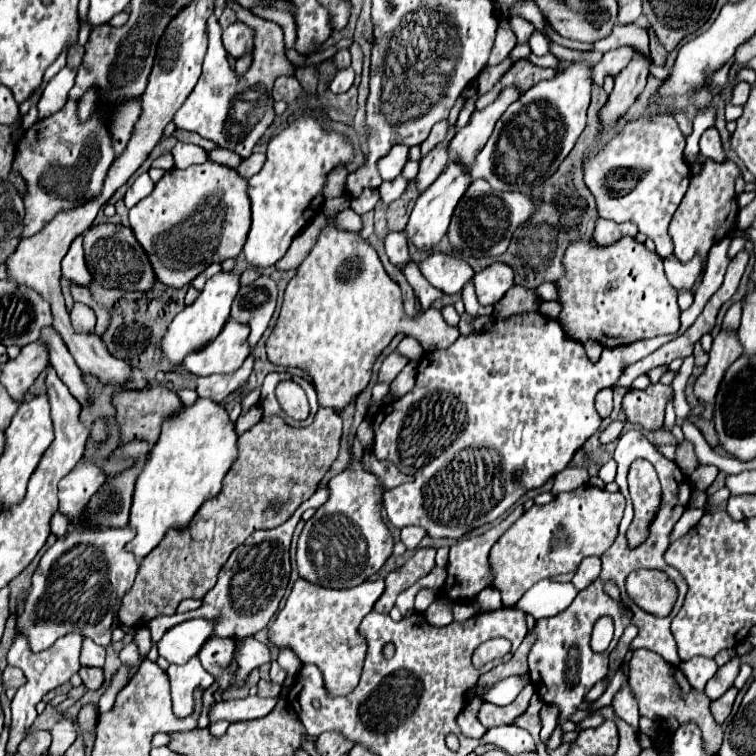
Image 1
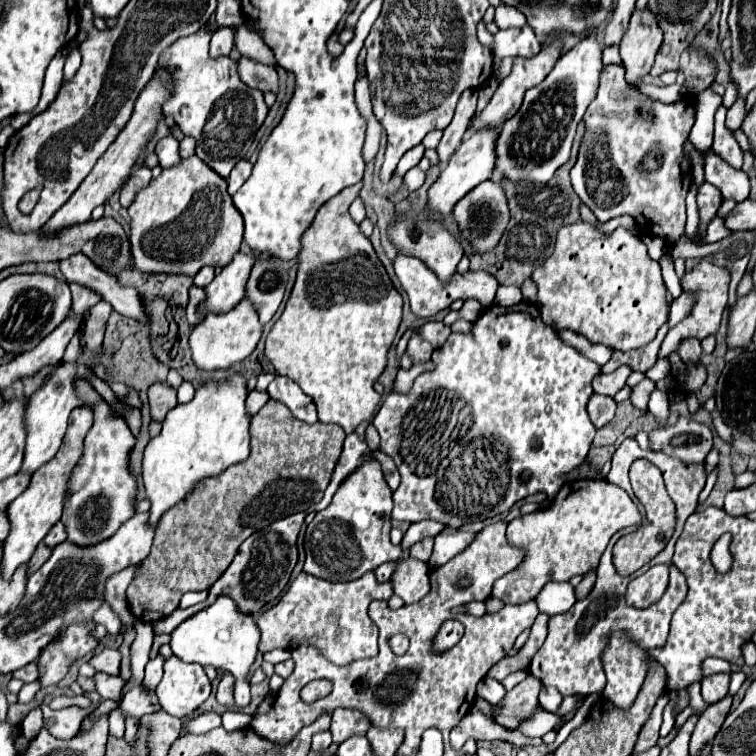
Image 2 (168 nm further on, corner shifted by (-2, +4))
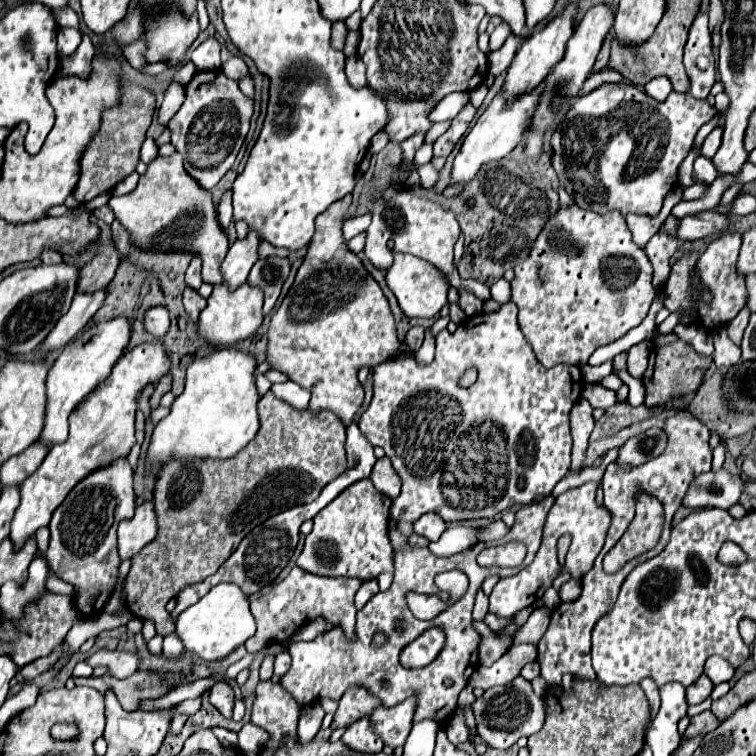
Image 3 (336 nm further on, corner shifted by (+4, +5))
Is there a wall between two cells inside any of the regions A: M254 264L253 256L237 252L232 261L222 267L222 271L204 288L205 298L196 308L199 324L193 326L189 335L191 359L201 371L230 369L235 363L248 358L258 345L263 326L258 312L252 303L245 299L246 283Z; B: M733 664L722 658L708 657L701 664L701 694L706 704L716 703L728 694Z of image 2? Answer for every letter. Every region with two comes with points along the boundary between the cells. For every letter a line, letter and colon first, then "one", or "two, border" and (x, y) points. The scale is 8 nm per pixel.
A: two, border (244, 299), (242, 298), (226, 312), (213, 313), (199, 322)
B: two, border (731, 672), (719, 672), (703, 677)

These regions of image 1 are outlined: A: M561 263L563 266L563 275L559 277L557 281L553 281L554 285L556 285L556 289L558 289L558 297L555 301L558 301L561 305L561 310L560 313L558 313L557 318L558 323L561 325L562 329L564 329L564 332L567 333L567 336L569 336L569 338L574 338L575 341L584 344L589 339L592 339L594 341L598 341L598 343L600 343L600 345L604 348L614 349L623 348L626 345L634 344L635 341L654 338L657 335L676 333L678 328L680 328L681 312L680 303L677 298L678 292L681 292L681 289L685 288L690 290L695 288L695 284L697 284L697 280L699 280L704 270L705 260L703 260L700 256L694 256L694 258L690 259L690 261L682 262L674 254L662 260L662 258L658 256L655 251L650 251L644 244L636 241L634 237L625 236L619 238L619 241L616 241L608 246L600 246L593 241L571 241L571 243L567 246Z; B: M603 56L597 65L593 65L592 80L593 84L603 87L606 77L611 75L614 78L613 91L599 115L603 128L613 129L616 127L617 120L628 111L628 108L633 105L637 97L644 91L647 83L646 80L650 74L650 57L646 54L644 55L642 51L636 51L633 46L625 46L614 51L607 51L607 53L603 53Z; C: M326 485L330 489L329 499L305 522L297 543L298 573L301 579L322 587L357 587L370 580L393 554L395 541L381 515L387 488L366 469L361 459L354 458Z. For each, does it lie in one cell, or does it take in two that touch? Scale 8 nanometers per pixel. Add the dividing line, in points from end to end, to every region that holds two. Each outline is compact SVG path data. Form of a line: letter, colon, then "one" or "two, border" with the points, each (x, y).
A: two, border (663, 260), (662, 265), (666, 278), (677, 292)
B: two, border (635, 50), (628, 62), (614, 77)
C: one

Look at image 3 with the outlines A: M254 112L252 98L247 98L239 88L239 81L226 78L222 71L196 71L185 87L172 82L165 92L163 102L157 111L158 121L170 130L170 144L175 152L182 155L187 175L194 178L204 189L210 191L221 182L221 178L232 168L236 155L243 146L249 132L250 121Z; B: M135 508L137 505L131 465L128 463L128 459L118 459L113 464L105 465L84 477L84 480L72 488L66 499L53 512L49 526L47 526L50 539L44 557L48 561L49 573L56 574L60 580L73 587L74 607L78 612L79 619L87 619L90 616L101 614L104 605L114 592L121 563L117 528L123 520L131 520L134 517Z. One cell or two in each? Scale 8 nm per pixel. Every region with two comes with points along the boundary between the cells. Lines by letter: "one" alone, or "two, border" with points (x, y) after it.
A: two, border (185, 87), (185, 98), (167, 122), (167, 126)
B: one

